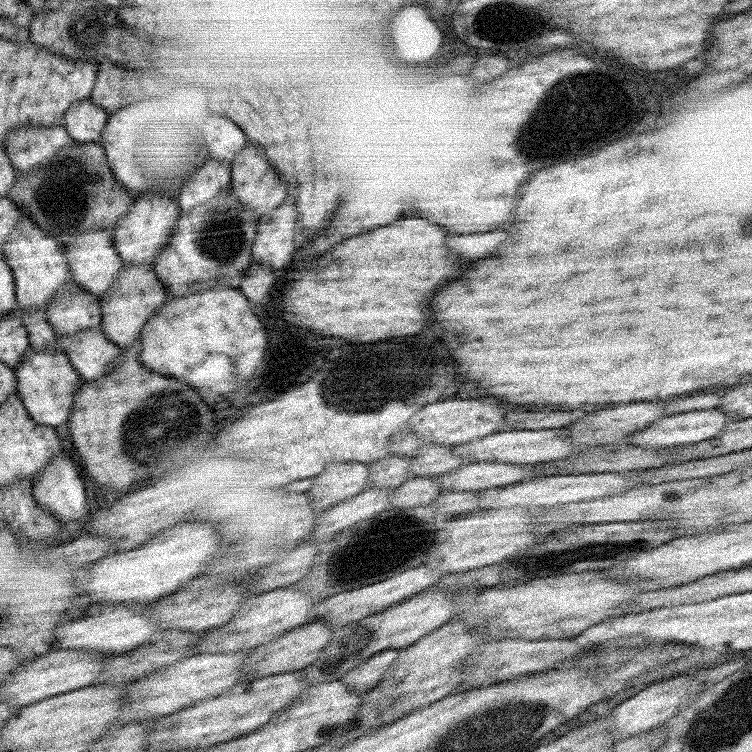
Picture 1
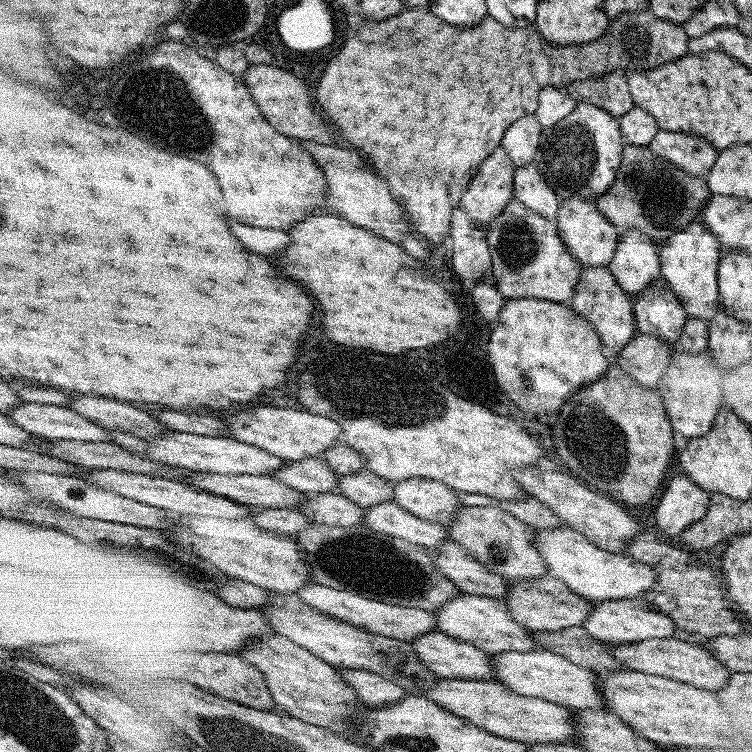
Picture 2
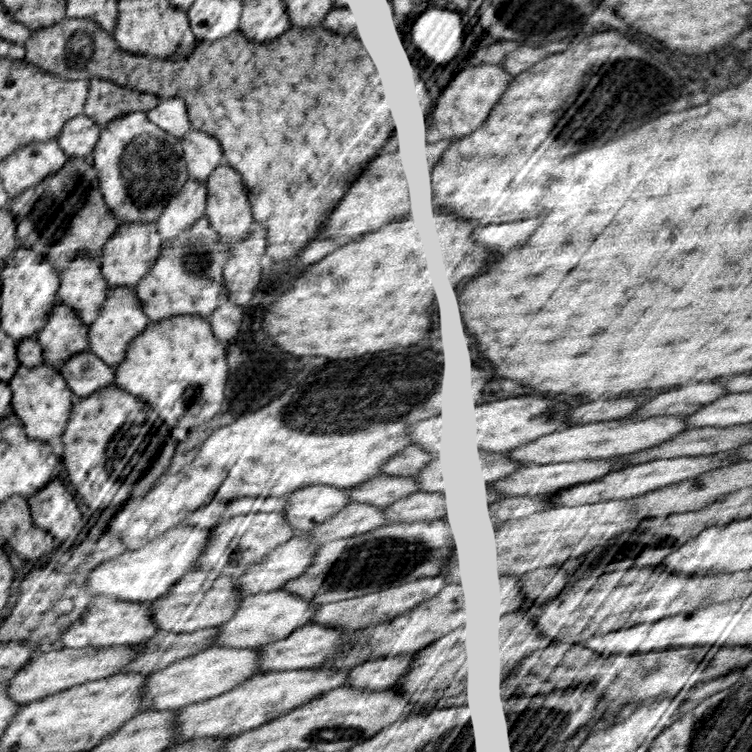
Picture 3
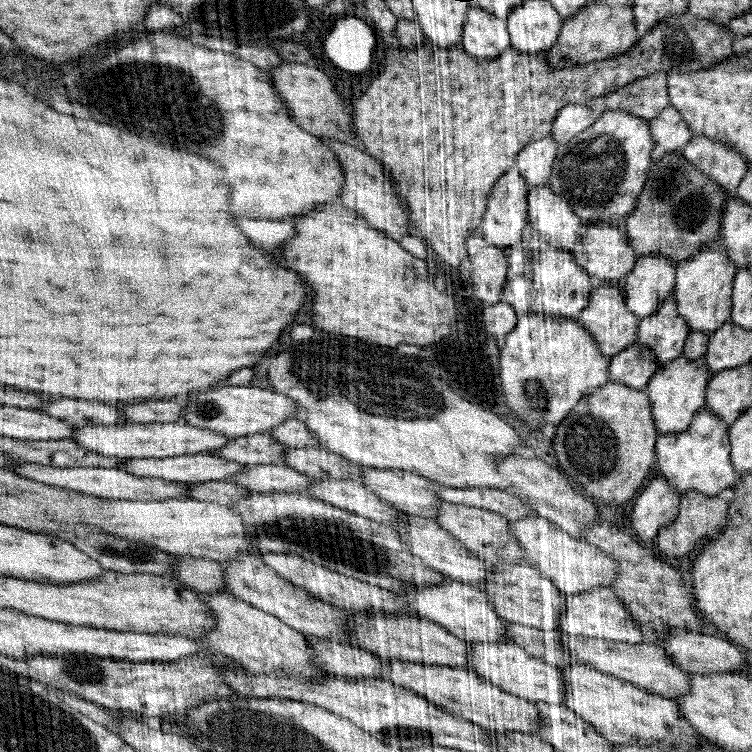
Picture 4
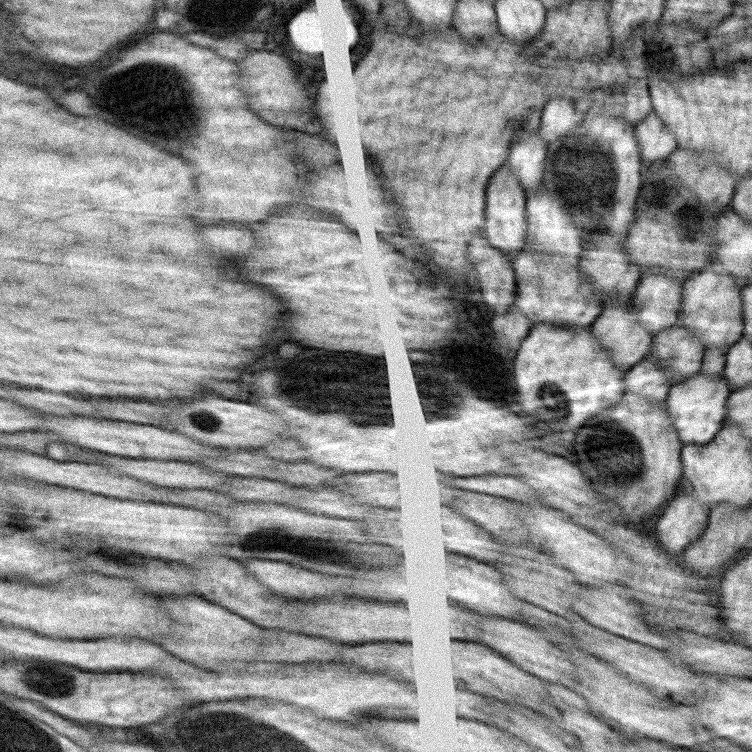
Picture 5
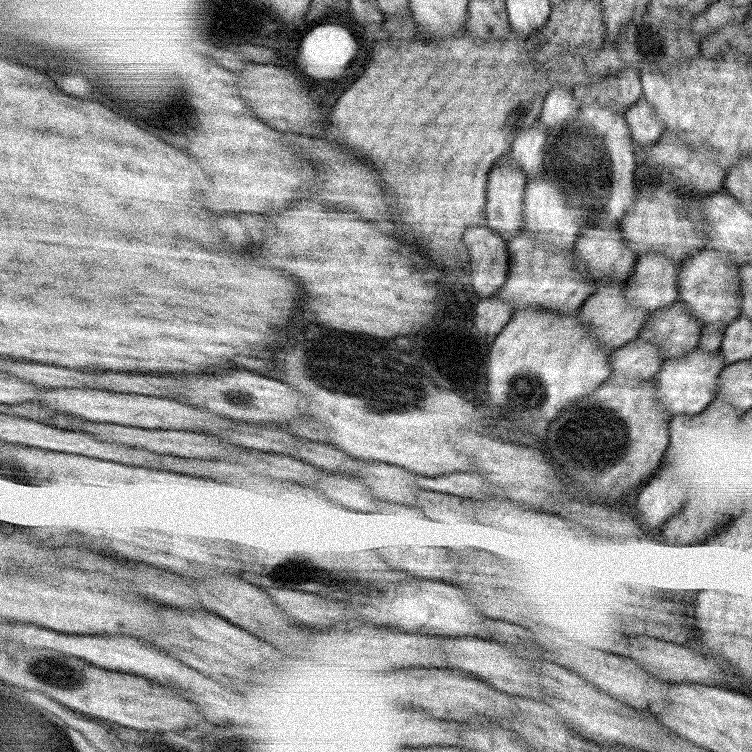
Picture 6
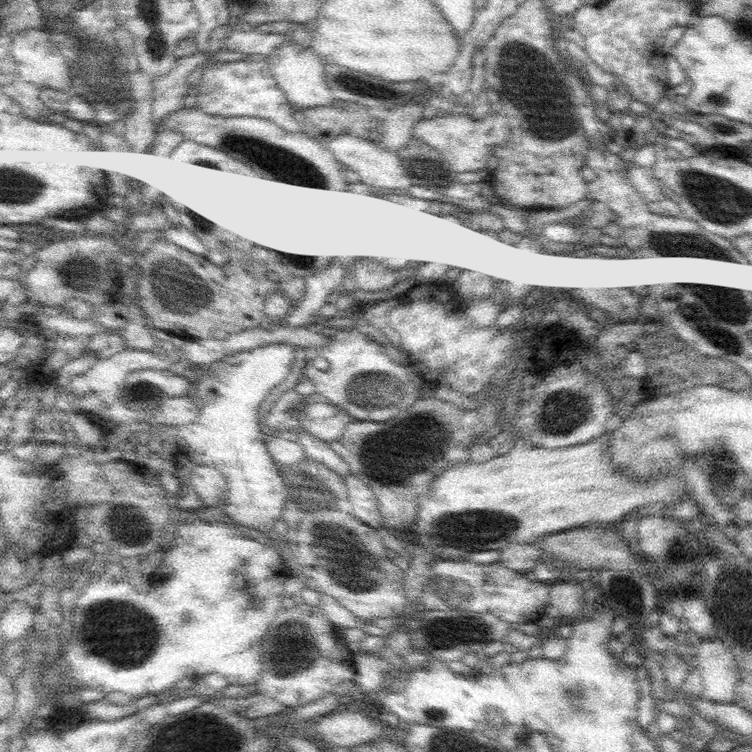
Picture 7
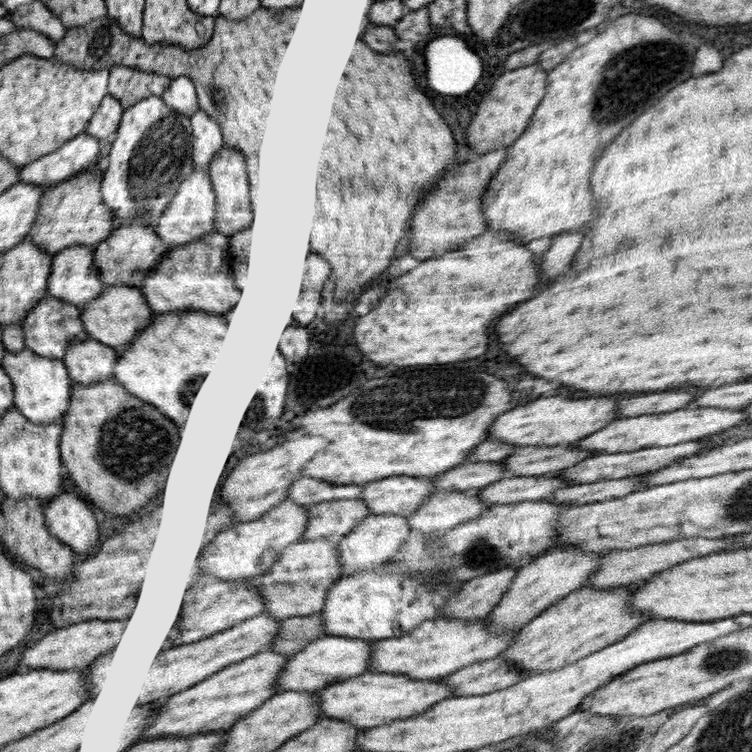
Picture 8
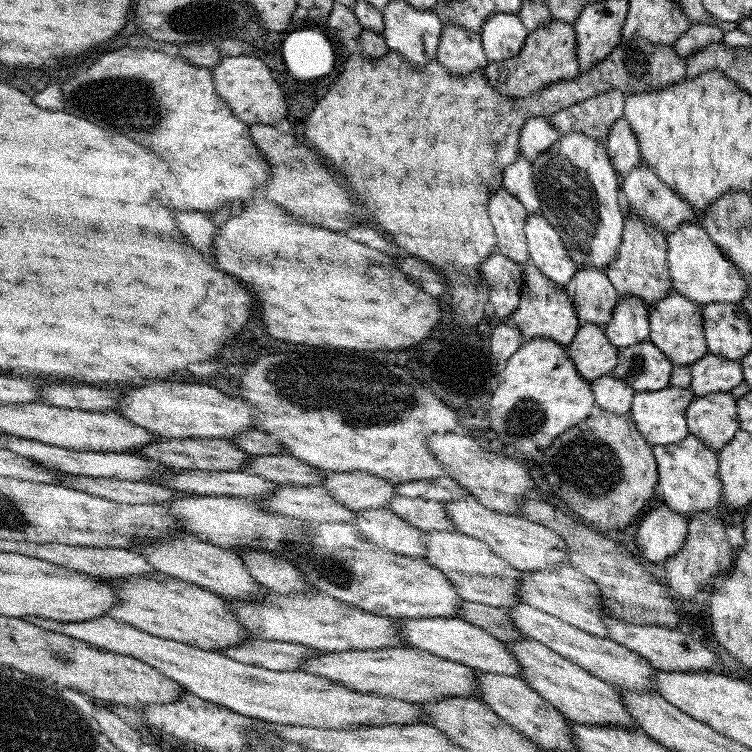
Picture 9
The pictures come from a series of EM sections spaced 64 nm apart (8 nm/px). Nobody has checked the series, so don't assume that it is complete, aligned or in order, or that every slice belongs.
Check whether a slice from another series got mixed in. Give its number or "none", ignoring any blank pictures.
7

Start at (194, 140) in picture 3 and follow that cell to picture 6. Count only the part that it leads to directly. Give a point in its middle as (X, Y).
(528, 149)

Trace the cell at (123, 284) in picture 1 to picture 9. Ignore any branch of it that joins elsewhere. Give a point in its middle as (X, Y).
(595, 355)

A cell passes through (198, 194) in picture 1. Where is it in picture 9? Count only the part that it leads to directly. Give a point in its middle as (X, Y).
(548, 251)

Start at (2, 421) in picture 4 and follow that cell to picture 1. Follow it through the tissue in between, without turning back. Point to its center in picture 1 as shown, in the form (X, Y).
(670, 431)

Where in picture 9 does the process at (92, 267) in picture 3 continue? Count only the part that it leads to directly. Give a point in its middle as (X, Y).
(630, 324)

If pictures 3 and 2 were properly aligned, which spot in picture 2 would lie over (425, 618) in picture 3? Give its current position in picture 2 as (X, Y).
(313, 625)

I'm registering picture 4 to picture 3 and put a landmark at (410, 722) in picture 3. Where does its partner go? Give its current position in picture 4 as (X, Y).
(329, 715)

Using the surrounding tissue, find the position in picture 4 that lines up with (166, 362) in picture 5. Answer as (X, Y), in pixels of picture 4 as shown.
(186, 355)

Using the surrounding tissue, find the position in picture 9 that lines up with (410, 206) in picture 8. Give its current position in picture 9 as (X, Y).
(363, 183)

